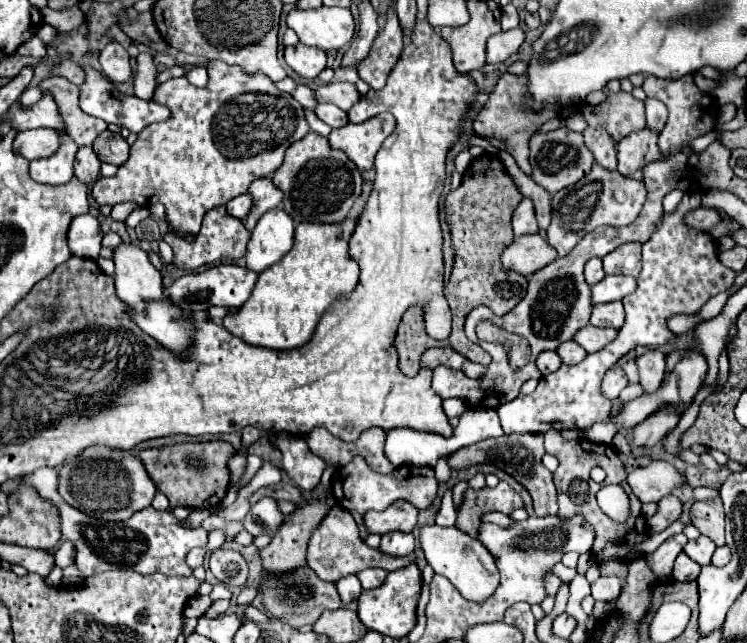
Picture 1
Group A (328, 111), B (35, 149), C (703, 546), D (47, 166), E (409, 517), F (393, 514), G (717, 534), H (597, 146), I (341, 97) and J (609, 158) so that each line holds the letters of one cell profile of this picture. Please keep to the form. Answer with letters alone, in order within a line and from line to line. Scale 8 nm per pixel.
A
B
C
D
E F
G
H J
I

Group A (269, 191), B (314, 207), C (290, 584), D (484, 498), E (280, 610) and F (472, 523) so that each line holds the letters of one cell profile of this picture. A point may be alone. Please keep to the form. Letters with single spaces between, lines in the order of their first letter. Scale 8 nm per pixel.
A
B
C E
D F

